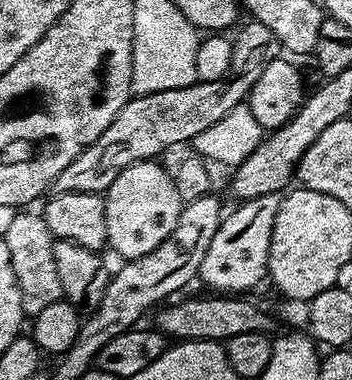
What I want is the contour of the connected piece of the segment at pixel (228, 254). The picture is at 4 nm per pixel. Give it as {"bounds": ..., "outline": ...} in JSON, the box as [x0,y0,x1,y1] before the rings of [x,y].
{"bounds":[198,193,280,295],"outline":[[[274,193],[251,197],[247,201],[239,201],[231,214],[220,220],[217,231],[213,235],[213,243],[209,243],[209,251],[205,251],[205,259],[201,259],[198,276],[208,285],[208,290],[219,295],[243,295],[259,280],[267,277],[267,260],[269,259],[269,239],[273,235],[273,219],[277,219],[280,198]]]}

